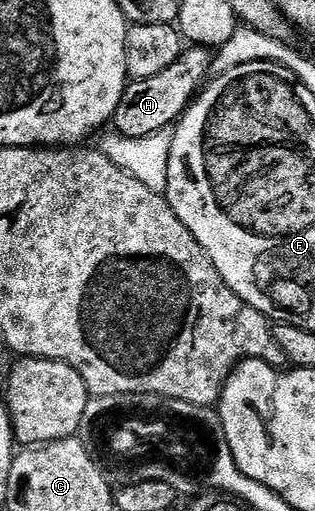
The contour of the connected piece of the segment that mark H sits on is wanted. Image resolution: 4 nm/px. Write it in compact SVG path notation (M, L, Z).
M192 46L181 51L174 66L166 66L166 70L162 70L162 74L154 74L154 78L132 80L125 88L116 107L115 131L122 136L142 138L155 132L171 129L188 111L189 104L205 87L206 81L209 79L208 71L212 68L212 60L214 64L214 56L209 49Z

